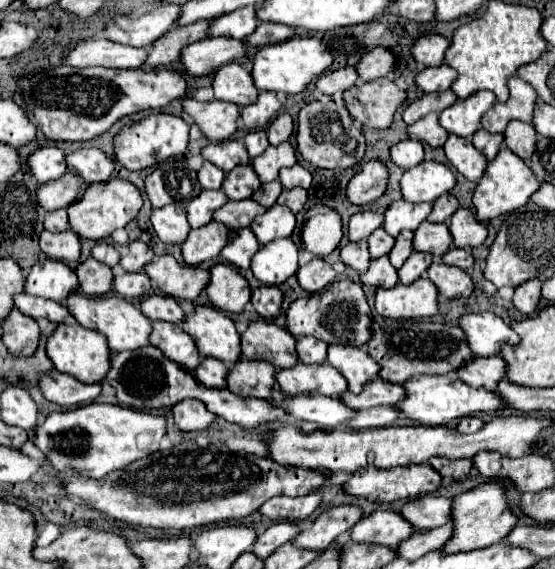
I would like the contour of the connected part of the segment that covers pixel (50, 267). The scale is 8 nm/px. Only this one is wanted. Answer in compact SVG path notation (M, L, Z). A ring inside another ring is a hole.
M46 258L32 266L24 290L32 296L50 298L54 302L64 302L68 294L78 288L76 272L70 270L64 262Z

